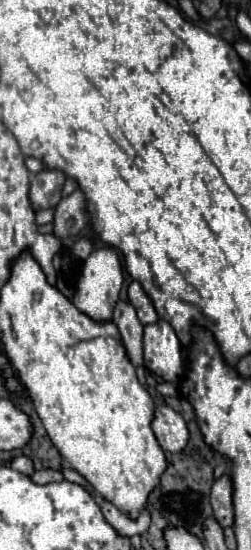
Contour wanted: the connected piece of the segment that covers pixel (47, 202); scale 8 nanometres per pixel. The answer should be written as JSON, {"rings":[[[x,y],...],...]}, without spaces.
{"rings":[[[42,171],[38,173],[30,183],[30,205],[34,211],[40,209],[54,209],[62,197],[62,185],[64,185],[64,173],[62,171]]]}

